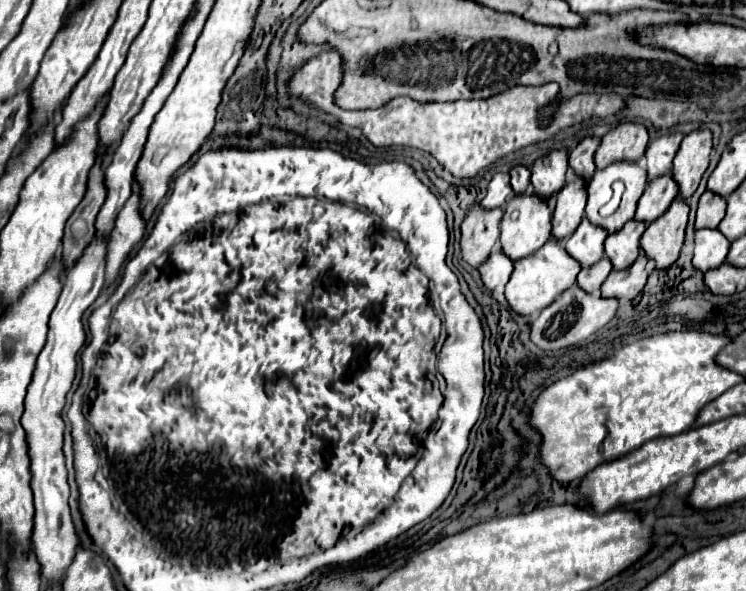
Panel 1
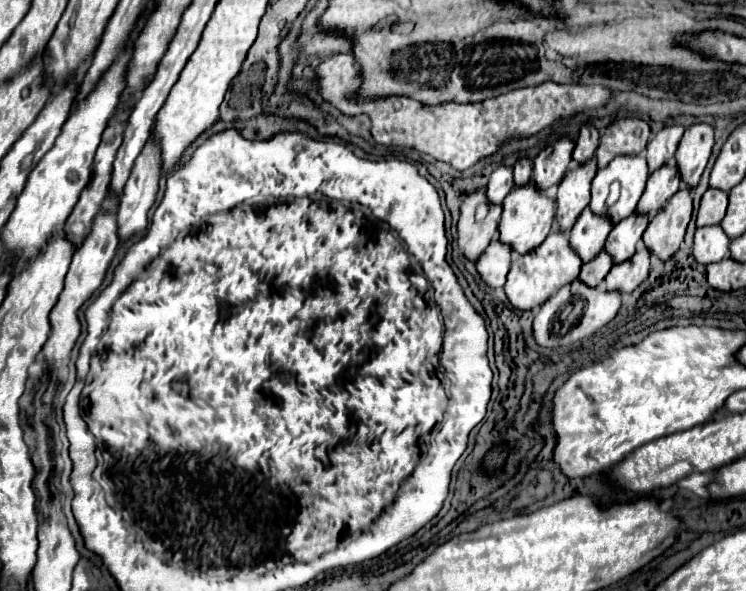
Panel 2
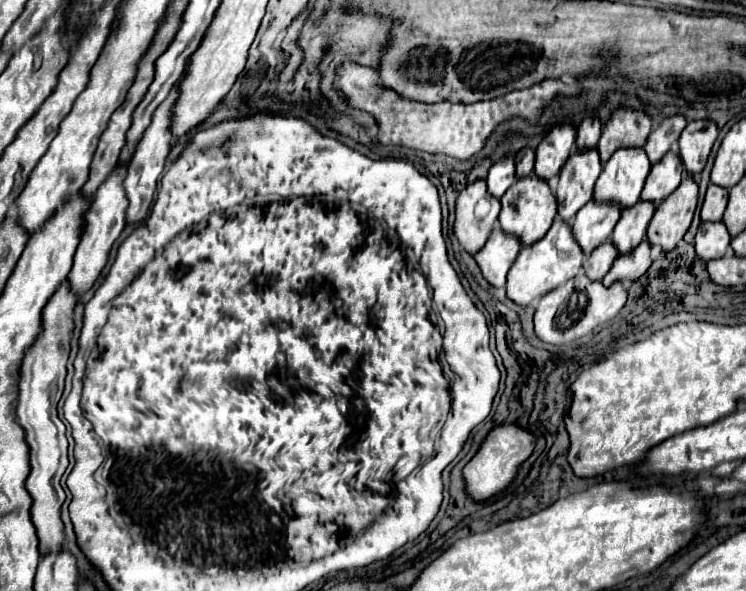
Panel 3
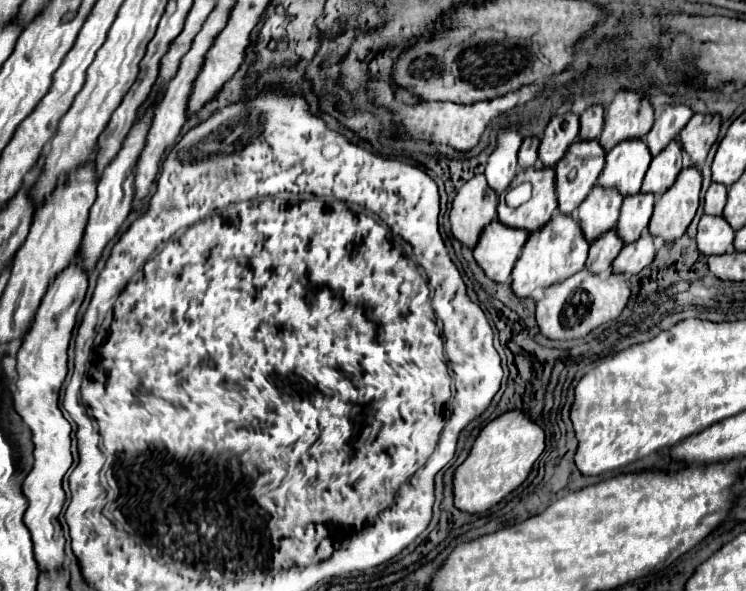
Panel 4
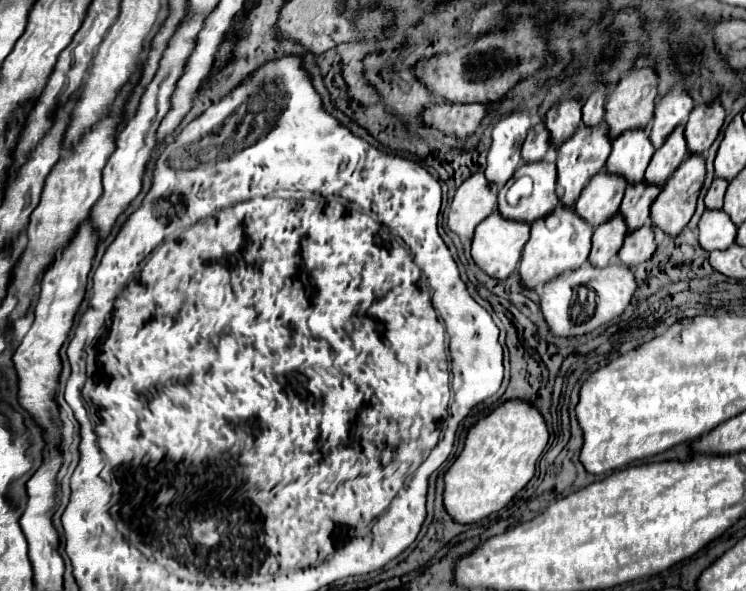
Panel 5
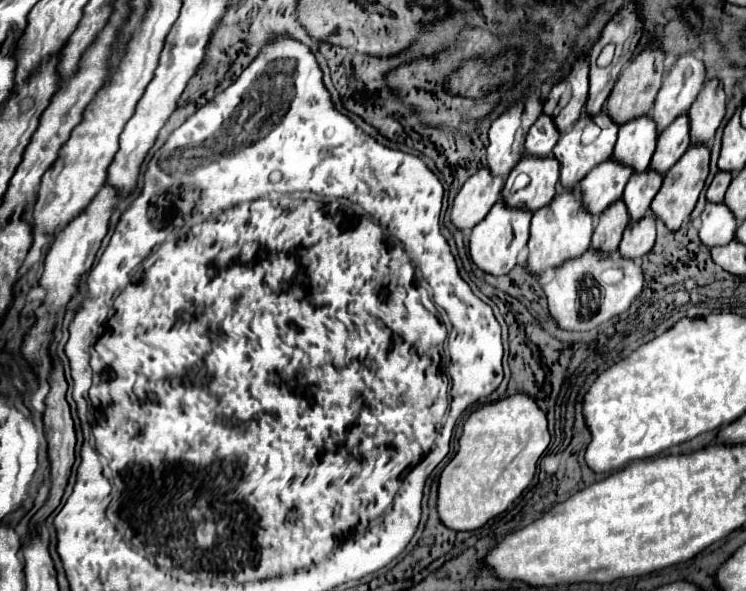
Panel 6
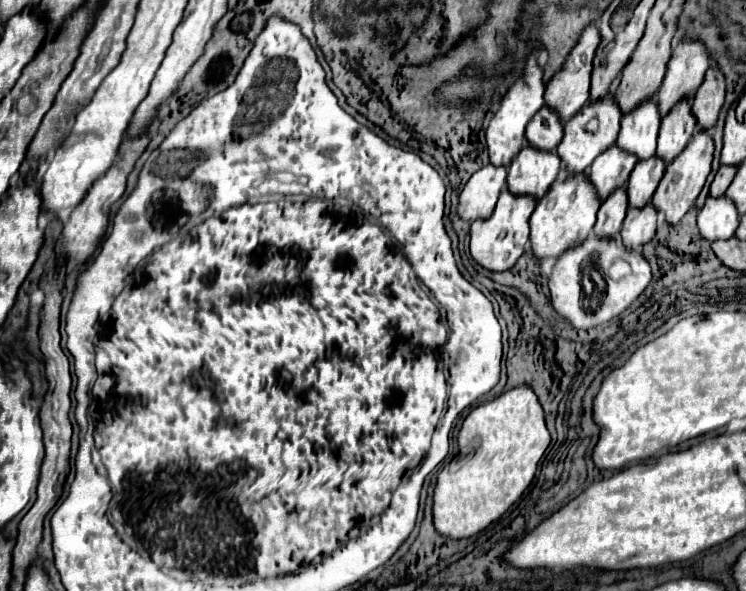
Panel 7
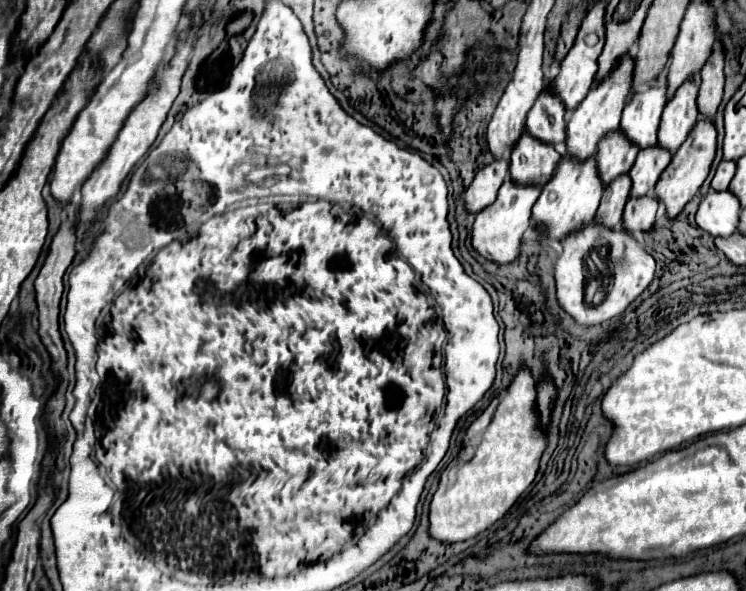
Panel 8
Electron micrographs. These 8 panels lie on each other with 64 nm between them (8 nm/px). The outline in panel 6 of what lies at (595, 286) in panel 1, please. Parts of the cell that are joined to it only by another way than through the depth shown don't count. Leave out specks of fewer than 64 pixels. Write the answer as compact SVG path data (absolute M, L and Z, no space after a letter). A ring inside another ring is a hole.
M616 200L616 204L608 208L604 216L598 218L592 236L592 246L604 254L616 252L626 224L628 224L628 210L624 208L624 200Z

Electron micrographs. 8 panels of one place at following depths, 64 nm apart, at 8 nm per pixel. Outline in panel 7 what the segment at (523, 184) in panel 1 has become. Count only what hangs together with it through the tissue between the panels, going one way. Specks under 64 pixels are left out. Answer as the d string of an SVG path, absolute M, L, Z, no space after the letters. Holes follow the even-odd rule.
M542 106L526 128L526 138L530 146L540 150L556 150L556 144L560 144L560 136L564 136L560 116L556 116L552 108Z

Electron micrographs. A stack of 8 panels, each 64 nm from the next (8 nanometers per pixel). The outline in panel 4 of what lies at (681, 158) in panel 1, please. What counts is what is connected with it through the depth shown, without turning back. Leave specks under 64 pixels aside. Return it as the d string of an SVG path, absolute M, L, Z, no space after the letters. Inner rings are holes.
M694 114L682 128L680 142L684 152L690 154L692 164L702 166L710 146L718 140L720 126L722 126L720 114Z

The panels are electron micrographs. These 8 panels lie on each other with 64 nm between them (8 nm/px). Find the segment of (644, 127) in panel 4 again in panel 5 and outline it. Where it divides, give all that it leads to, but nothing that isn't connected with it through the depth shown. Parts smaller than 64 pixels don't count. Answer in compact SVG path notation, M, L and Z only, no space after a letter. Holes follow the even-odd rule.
M640 66L632 68L628 76L620 78L616 88L610 94L610 100L606 104L606 116L604 122L610 128L610 136L616 138L620 132L636 126L646 126L654 116L654 98L658 90L658 72L652 66Z

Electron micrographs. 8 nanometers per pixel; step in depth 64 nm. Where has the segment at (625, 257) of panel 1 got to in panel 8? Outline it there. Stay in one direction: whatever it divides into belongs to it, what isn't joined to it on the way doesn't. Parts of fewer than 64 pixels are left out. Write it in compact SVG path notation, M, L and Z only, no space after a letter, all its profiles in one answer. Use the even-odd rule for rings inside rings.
M656 144L656 148L642 148L634 160L634 166L630 168L630 178L632 178L632 192L630 196L644 196L650 194L660 178L660 172L668 166L670 162L670 152L664 152Z

